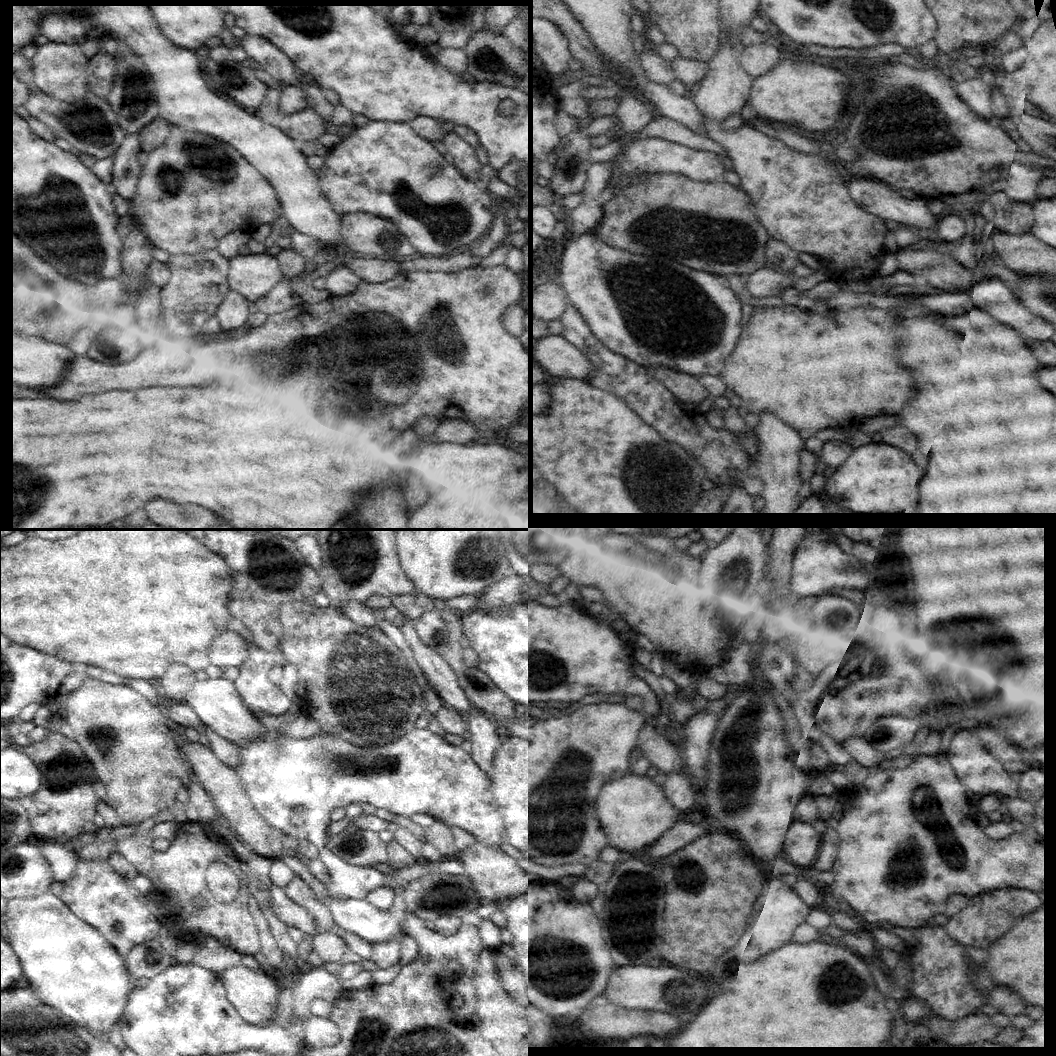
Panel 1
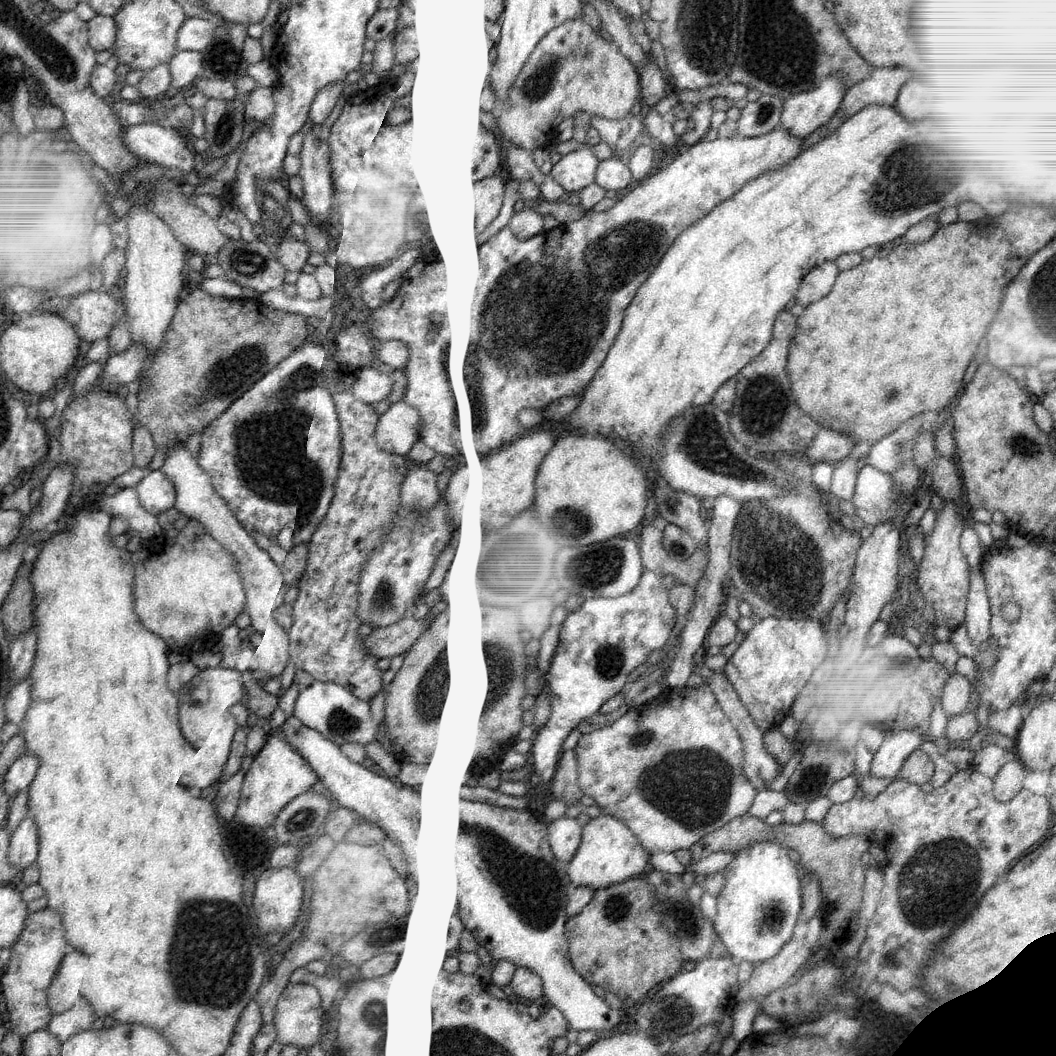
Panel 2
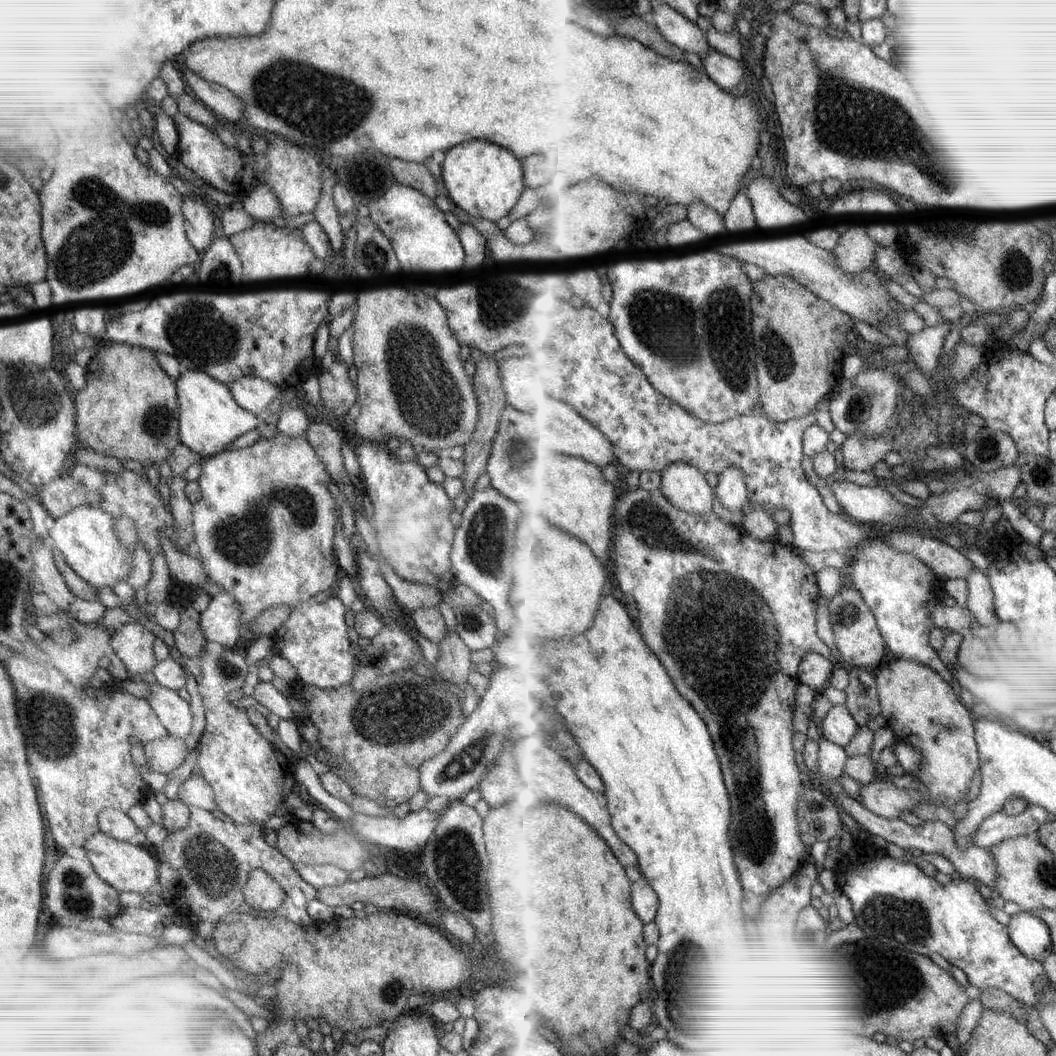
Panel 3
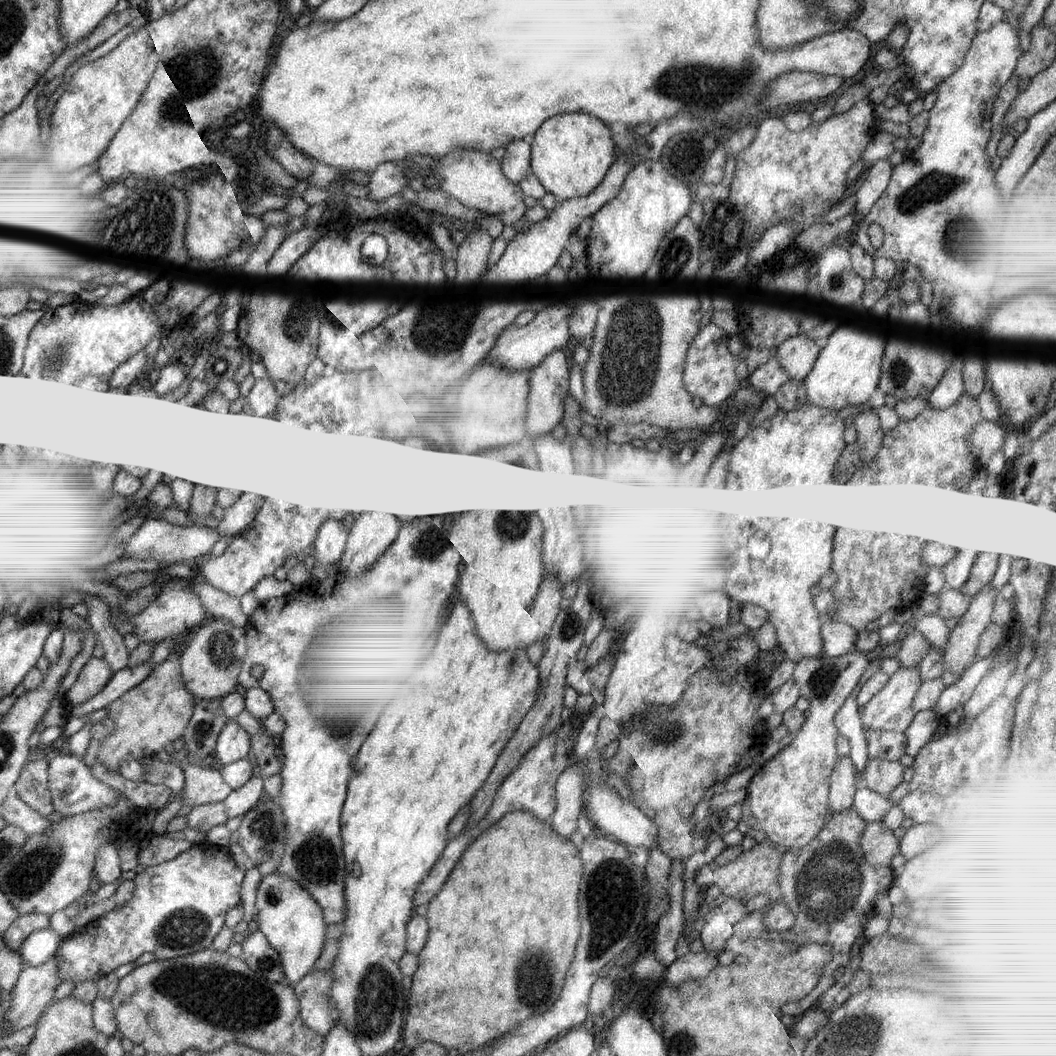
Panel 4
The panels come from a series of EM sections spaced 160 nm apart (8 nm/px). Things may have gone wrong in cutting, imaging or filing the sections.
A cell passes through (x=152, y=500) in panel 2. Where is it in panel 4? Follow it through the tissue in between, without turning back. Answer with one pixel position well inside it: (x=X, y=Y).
(x=390, y=178)

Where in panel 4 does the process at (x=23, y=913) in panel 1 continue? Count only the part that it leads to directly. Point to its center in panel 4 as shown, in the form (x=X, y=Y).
(x=906, y=1043)

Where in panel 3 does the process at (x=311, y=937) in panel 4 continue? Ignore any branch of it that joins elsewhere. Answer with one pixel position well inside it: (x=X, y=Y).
(x=778, y=913)

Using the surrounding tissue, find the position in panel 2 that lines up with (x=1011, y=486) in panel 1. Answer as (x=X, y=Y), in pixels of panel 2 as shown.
(x=126, y=805)

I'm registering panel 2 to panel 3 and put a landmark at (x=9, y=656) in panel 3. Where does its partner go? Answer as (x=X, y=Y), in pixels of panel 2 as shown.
(x=891, y=944)

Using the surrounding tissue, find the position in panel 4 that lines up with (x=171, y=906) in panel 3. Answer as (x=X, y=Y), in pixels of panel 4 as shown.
(x=872, y=925)

